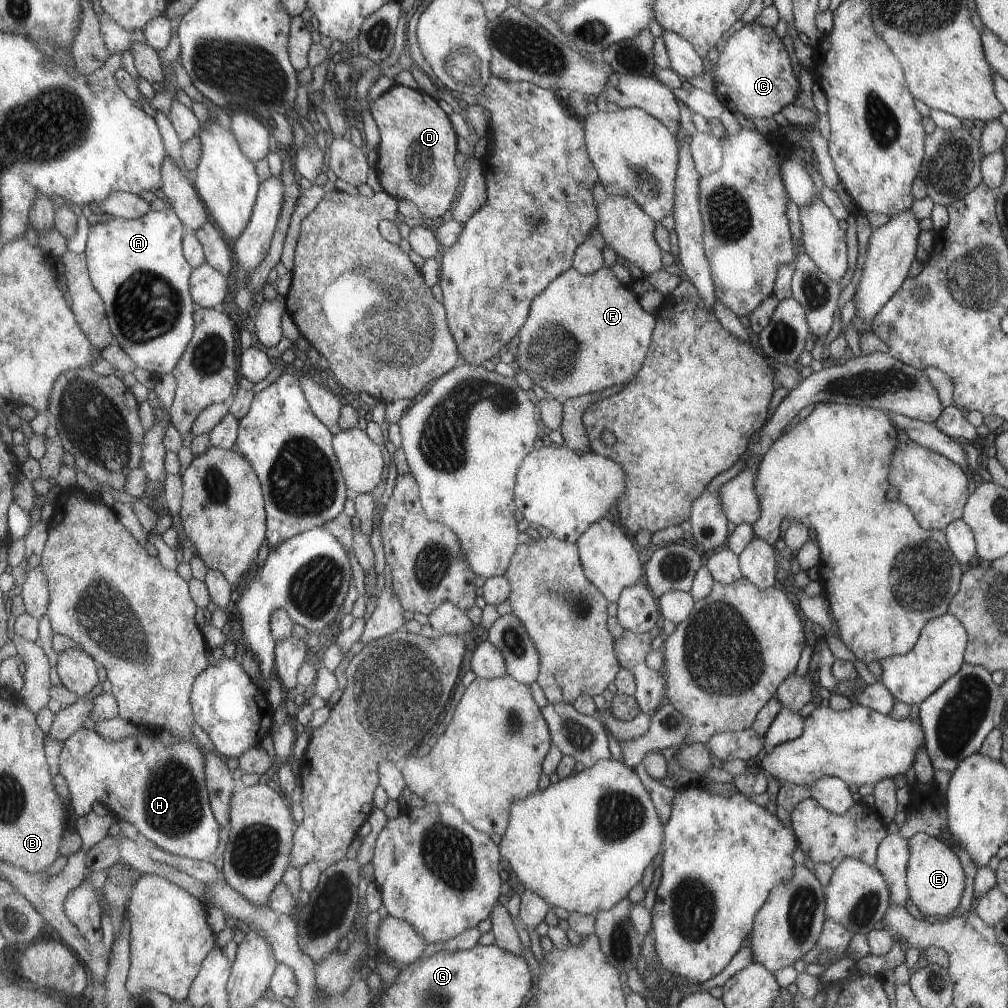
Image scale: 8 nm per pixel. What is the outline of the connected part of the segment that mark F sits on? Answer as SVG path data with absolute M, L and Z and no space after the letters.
M605 265L585 276L569 267L536 294L528 322L519 334L521 341L515 352L513 366L527 369L533 377L533 384L544 390L546 396L560 402L599 392L625 382L633 372L639 370L649 348L649 338L654 325L653 314L647 314L639 308L637 296L631 292L631 288L621 284Z

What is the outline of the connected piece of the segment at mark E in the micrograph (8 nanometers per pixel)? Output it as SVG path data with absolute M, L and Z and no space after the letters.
M915 833L907 840L907 885L911 902L923 916L938 916L939 920L951 916L959 904L961 892L965 888L965 876L957 856L937 837L925 833Z

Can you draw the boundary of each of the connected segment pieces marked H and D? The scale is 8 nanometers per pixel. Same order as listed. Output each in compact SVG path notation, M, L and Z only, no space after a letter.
M81 727L64 741L59 772L69 786L70 805L77 818L89 814L93 810L93 804L100 802L109 813L115 813L118 819L131 822L157 847L190 859L212 860L219 844L222 824L212 809L206 783L206 757L202 750L195 741L192 743L178 740L172 746L165 746L159 740L158 733L156 736L141 733L122 741L112 741L96 730Z
M395 83L370 105L371 114L381 134L376 169L384 190L396 199L410 200L419 208L425 221L435 222L453 206L461 182L461 171L457 168L460 138L447 112L437 101L437 98L431 98L419 89L414 90Z

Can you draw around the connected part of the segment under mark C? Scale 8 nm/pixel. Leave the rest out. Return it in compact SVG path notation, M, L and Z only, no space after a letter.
M757 23L744 24L729 36L722 52L718 55L718 60L713 66L714 95L729 112L742 114L748 119L775 117L775 112L779 113L783 106L795 100L797 78L791 70L789 54L773 29L773 27L761 26Z

